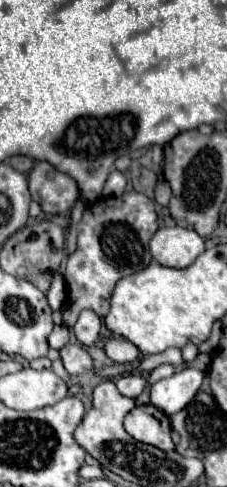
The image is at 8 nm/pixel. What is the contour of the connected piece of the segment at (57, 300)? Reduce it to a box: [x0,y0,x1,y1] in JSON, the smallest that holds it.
[46,275,67,311]

